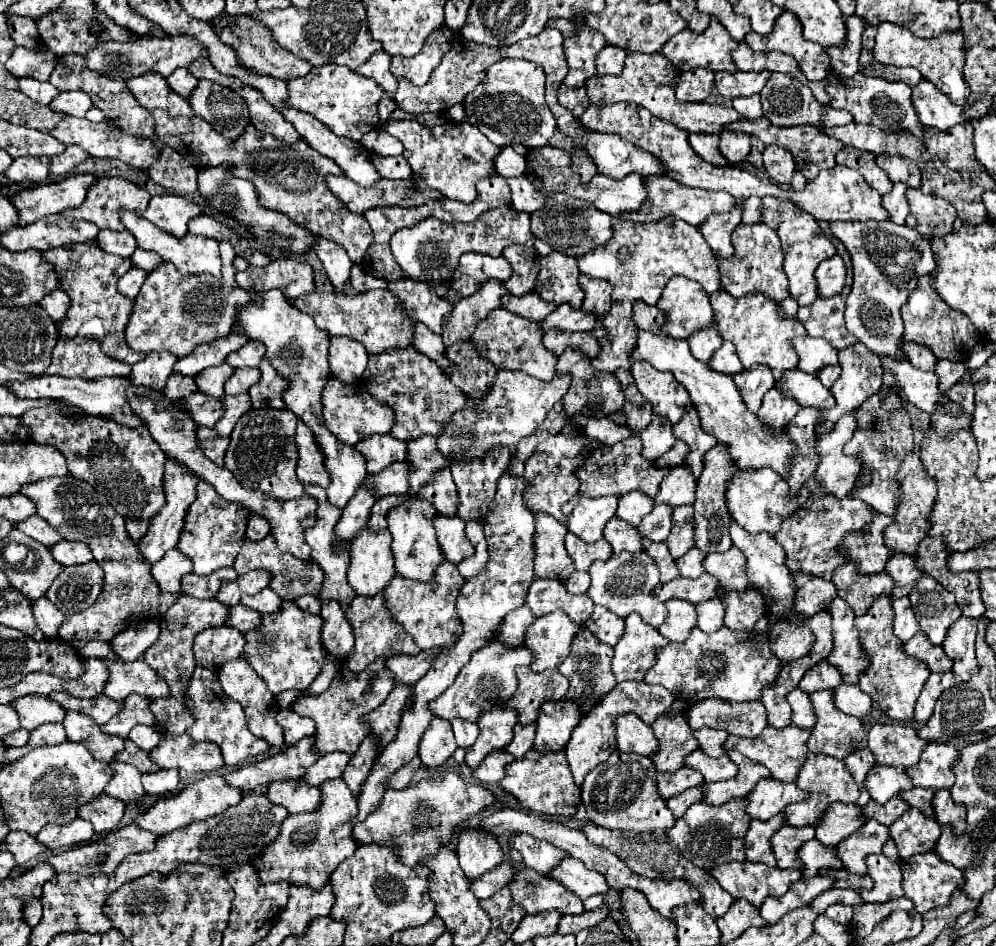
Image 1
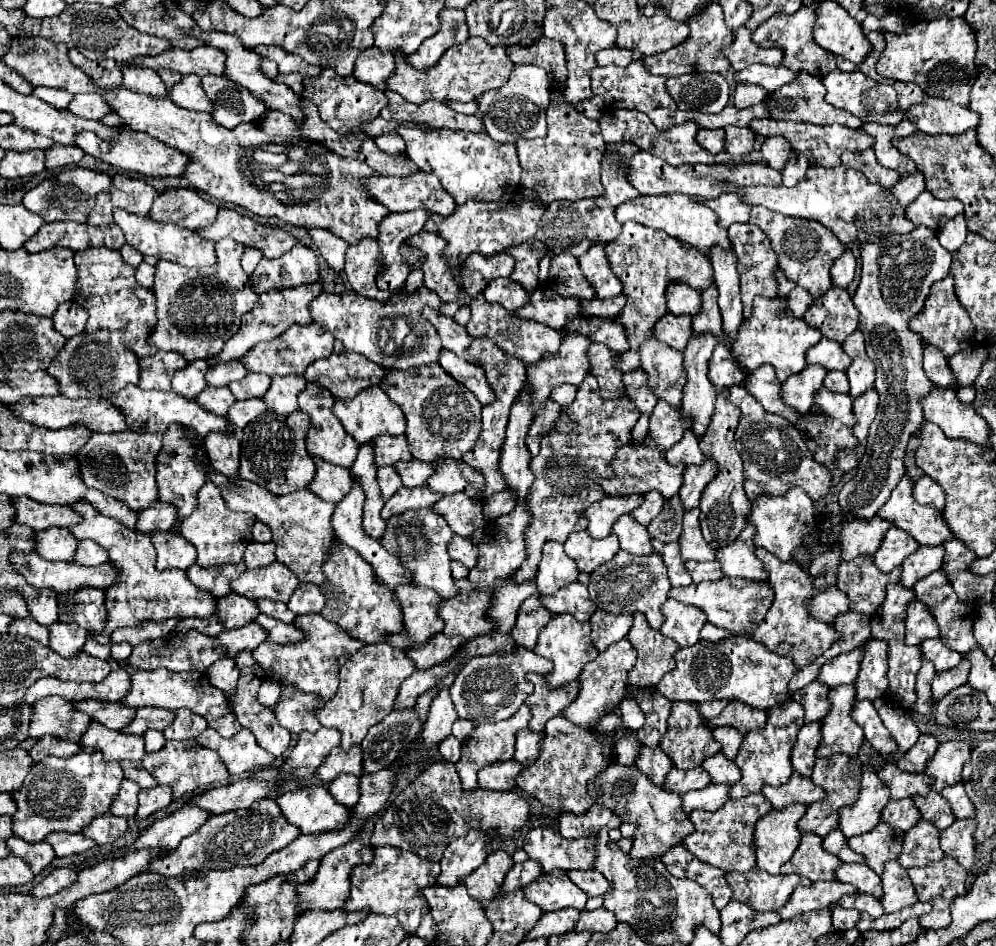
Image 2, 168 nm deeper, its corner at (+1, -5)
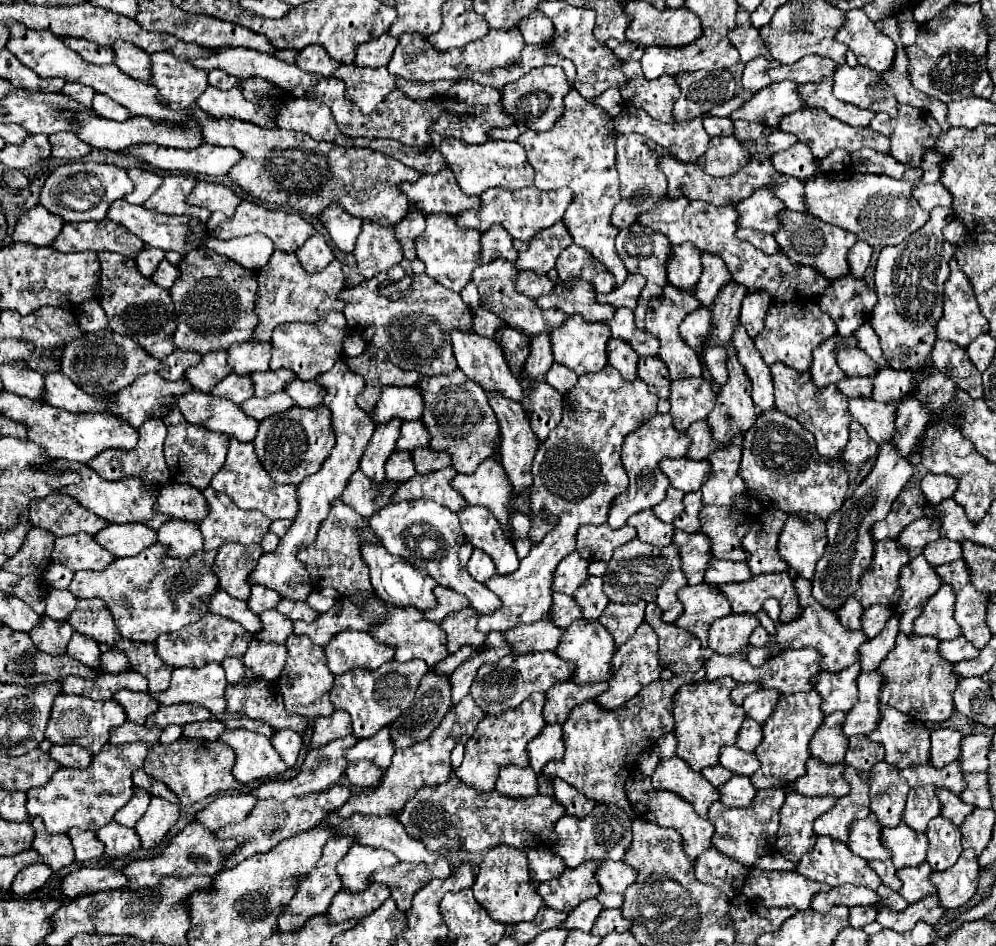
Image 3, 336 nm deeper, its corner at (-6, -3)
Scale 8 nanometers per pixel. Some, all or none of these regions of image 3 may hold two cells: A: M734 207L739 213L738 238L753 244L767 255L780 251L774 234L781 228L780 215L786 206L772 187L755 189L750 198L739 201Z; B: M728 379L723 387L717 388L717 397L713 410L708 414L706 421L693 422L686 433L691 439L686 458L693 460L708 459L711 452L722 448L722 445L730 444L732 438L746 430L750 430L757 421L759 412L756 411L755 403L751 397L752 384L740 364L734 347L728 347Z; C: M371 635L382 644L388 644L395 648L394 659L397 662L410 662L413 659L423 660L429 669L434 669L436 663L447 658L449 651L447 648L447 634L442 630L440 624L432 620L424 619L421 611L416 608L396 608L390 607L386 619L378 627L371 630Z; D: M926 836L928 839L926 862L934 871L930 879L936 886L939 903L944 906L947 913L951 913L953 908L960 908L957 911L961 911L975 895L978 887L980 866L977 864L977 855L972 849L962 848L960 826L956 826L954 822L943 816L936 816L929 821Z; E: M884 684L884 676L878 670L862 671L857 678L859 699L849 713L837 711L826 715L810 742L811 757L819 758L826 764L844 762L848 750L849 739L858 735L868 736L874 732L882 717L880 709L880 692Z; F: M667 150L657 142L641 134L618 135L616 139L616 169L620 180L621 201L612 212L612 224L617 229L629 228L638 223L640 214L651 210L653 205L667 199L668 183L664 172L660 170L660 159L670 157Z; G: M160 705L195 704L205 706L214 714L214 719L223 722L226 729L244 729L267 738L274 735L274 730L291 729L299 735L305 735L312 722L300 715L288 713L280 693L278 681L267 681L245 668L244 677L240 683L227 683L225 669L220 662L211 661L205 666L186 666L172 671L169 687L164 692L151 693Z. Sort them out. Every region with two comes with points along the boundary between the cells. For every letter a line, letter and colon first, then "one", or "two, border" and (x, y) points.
A: two, border (738, 228), (759, 229), (773, 235)
B: two, border (706, 420), (710, 427), (711, 436), (721, 445)
C: one
D: two, border (964, 849), (957, 861), (952, 865), (945, 869), (934, 871)
E: two, border (847, 713), (843, 719), (841, 731), (848, 739)
F: one
G: two, border (228, 683), (224, 689), (227, 707), (241, 710), (246, 716), (262, 720), (274, 729)

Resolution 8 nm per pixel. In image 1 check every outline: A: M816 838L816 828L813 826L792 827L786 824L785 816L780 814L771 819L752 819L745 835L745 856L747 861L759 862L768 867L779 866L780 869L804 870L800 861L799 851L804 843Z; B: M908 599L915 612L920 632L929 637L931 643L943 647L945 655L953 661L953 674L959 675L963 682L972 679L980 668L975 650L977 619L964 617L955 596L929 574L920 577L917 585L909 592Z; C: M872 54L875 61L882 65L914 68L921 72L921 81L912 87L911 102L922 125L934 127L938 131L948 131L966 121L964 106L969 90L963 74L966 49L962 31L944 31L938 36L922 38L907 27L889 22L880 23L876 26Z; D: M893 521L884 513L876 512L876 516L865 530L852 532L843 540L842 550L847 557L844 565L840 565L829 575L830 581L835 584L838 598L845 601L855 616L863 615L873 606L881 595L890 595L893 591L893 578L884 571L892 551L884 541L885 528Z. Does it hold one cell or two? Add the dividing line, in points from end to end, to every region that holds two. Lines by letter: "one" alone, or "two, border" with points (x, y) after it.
A: two, border (786, 824), (783, 824), (770, 839), (777, 865)
B: two, border (963, 617), (961, 616), (946, 631), (941, 643), (942, 645)
C: two, border (922, 78), (932, 82), (950, 100), (963, 106)
D: two, border (845, 562), (851, 562), (864, 574), (881, 572), (883, 569)

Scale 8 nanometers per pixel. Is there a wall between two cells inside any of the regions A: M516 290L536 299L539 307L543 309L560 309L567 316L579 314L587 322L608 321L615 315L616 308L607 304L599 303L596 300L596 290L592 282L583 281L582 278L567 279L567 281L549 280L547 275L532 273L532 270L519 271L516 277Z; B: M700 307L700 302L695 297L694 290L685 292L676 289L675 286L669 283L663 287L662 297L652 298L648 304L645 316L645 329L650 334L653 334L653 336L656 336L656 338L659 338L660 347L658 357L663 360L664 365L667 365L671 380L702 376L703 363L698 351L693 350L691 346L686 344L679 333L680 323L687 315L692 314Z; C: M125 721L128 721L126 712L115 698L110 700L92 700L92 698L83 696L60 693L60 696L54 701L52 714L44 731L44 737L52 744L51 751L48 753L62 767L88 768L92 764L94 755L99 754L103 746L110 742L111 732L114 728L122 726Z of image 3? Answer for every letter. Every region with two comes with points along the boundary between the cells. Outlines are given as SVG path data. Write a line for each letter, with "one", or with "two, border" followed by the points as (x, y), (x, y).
A: two, border (556, 281), (548, 293), (536, 299)
B: one
C: two, border (52, 745), (76, 743), (94, 754)

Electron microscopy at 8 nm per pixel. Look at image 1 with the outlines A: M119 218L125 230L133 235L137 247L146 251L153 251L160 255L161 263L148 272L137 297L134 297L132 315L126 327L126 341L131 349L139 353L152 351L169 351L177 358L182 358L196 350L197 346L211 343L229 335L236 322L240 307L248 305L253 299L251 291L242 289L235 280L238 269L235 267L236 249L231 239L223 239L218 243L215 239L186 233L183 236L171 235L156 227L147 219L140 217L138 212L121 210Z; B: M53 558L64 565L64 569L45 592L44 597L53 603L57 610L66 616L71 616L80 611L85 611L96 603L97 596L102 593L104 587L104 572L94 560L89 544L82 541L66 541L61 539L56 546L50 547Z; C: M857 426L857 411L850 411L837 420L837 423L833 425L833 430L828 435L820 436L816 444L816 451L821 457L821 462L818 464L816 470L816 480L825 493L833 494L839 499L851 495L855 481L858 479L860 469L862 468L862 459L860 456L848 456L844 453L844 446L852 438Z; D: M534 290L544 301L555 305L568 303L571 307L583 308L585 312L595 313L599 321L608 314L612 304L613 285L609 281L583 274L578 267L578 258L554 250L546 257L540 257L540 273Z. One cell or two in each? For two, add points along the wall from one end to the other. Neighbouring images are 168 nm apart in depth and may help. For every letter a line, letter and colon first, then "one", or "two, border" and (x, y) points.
A: two, border (220, 243), (219, 275), (206, 271), (183, 273), (168, 260), (161, 260)
B: two, border (93, 560), (82, 564), (64, 566)
C: one
D: two, border (580, 272), (577, 280), (584, 293), (582, 307)

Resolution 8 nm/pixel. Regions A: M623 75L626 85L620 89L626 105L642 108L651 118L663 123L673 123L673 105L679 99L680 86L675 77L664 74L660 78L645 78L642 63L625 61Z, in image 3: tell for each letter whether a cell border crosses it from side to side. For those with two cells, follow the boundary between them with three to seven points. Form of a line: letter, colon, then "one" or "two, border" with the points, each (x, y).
A: one

